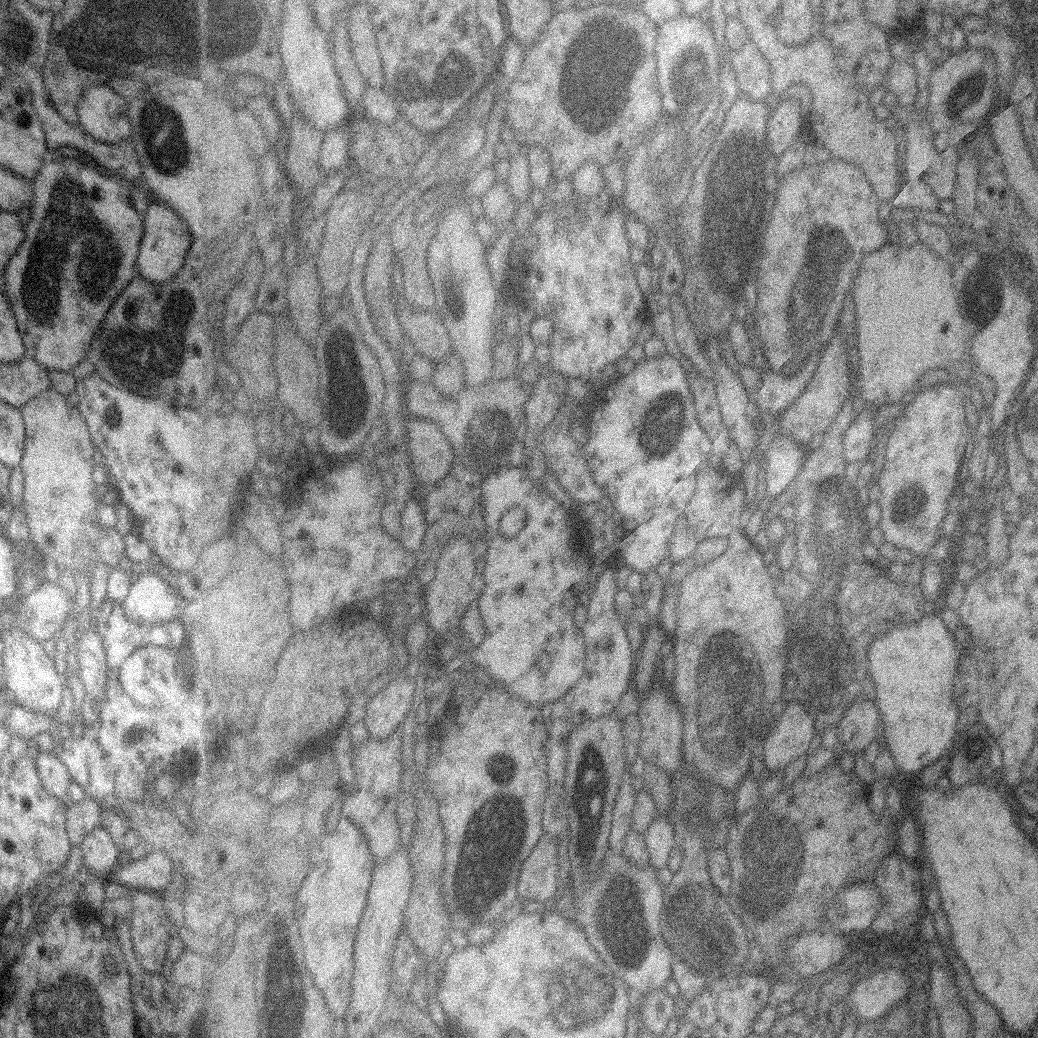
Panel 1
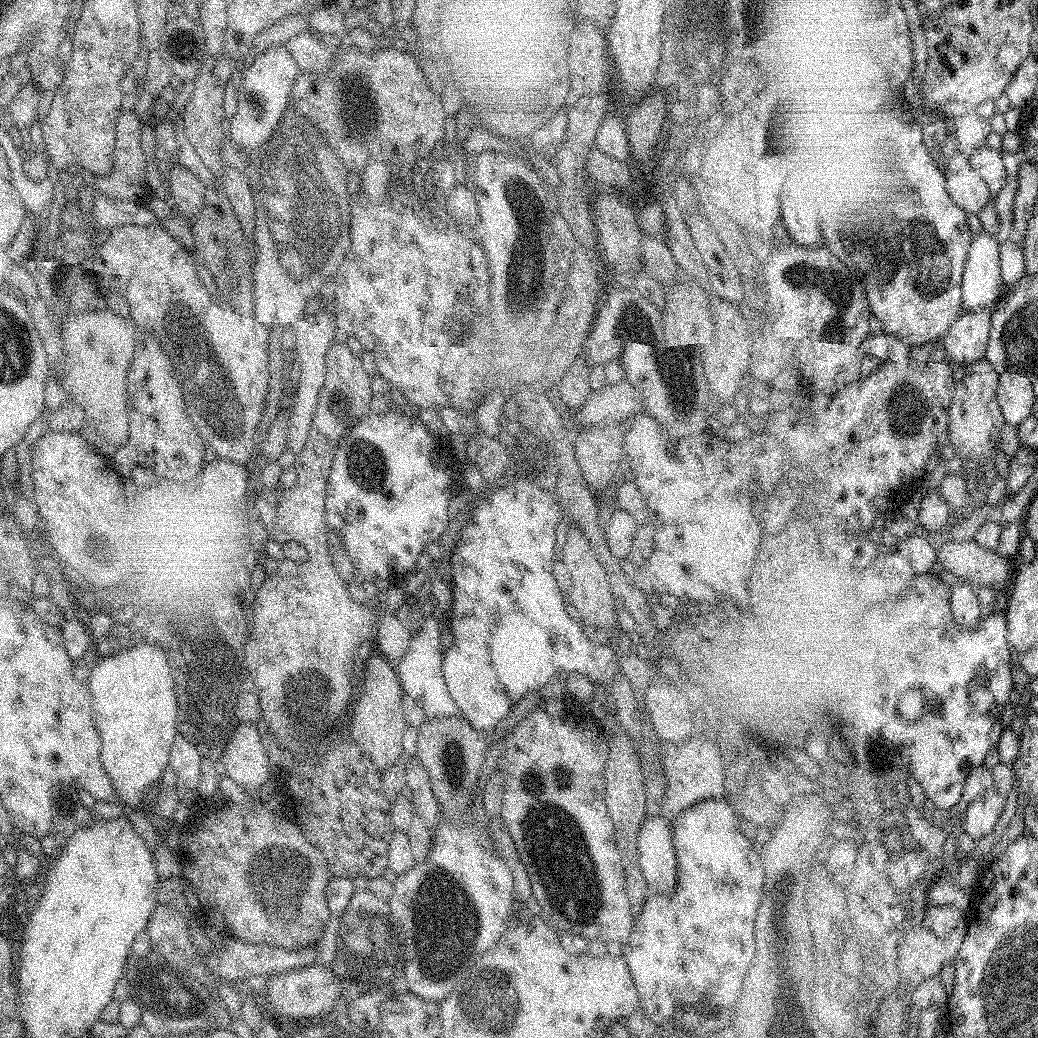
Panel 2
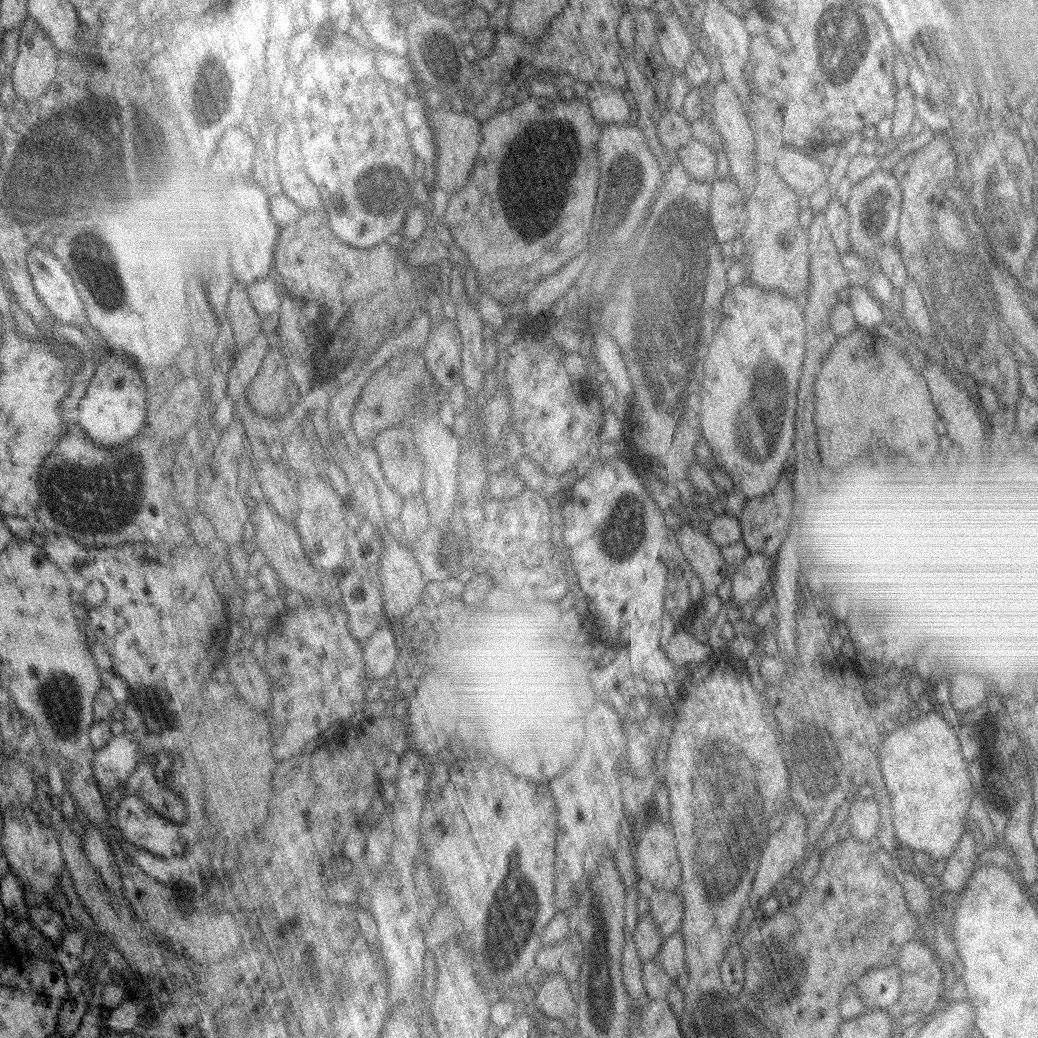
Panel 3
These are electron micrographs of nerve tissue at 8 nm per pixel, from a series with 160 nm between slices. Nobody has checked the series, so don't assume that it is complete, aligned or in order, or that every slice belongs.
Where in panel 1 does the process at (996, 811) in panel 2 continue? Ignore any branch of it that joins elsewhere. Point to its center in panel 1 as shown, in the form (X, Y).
(97, 853)

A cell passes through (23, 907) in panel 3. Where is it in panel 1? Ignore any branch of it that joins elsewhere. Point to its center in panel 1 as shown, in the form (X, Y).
(23, 723)

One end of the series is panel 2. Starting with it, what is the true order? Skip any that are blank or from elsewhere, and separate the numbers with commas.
2, 1, 3

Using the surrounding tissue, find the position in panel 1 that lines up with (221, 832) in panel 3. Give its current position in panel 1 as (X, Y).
(231, 701)

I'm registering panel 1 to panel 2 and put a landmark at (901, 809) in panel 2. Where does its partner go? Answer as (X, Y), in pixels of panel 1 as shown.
(170, 823)

